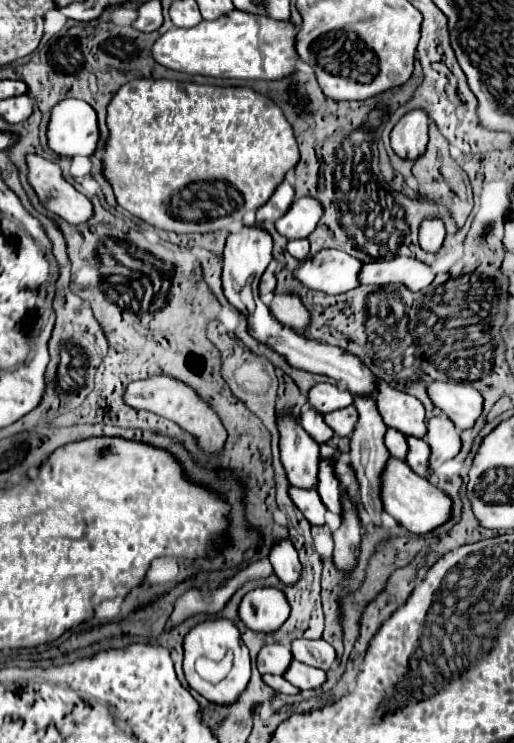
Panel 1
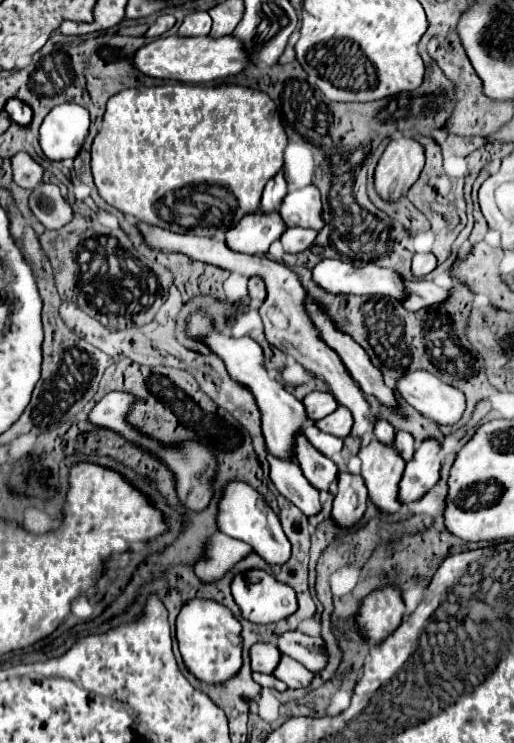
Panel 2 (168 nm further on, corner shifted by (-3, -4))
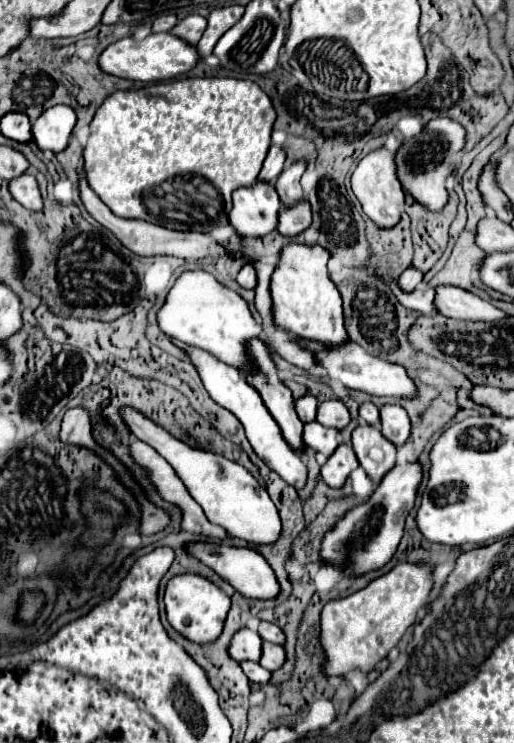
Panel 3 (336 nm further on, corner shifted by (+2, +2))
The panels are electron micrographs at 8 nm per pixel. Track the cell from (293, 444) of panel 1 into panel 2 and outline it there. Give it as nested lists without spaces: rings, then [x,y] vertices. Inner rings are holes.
[[[194,313],[190,317],[188,323],[188,335],[198,337],[202,341],[206,341],[210,345],[210,349],[222,357],[222,361],[228,365],[228,371],[232,373],[232,379],[252,387],[252,393],[260,405],[262,411],[262,433],[266,437],[266,445],[270,449],[270,453],[282,461],[294,461],[296,459],[296,435],[306,427],[312,425],[314,421],[308,417],[302,401],[298,401],[292,393],[288,393],[276,379],[272,379],[268,375],[268,371],[262,365],[262,347],[250,339],[250,337],[224,337],[222,333],[214,331],[212,321],[202,315],[202,313]]]

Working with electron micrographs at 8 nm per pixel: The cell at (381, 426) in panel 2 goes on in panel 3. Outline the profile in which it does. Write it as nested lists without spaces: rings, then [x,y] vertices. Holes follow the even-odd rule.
[[[367,401],[367,403],[363,403],[363,405],[359,407],[359,415],[361,415],[369,425],[379,423],[379,407],[373,405],[371,401]]]

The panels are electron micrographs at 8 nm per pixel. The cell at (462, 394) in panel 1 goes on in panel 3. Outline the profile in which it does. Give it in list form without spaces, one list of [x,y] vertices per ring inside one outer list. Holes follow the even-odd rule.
[[[297,339],[297,343],[301,349],[307,349],[313,353],[317,365],[327,371],[327,377],[343,383],[347,389],[357,389],[357,391],[363,391],[369,395],[383,395],[383,397],[403,397],[403,399],[415,397],[415,385],[401,365],[377,359],[353,341],[335,345],[335,347],[325,347],[311,339]]]

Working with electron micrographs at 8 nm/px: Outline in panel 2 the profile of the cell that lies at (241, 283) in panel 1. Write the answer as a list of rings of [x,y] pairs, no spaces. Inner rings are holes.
[[[250,213],[226,233],[226,245],[236,253],[266,255],[270,245],[284,233],[278,213]]]

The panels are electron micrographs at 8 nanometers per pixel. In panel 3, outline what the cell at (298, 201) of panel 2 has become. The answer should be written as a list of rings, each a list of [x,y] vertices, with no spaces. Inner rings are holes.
[[[299,159],[299,161],[293,161],[289,167],[285,167],[283,173],[279,175],[279,179],[275,183],[275,189],[277,189],[277,193],[283,201],[283,207],[295,205],[295,203],[299,203],[299,199],[305,199],[301,183],[299,183],[305,169],[307,169],[307,161]]]

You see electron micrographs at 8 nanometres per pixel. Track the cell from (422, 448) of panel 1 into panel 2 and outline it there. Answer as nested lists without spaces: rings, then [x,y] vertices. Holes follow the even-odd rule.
[[[398,431],[394,447],[398,449],[398,453],[400,453],[400,457],[404,461],[410,461],[412,455],[414,455],[414,437],[410,433],[406,433],[406,431]]]

